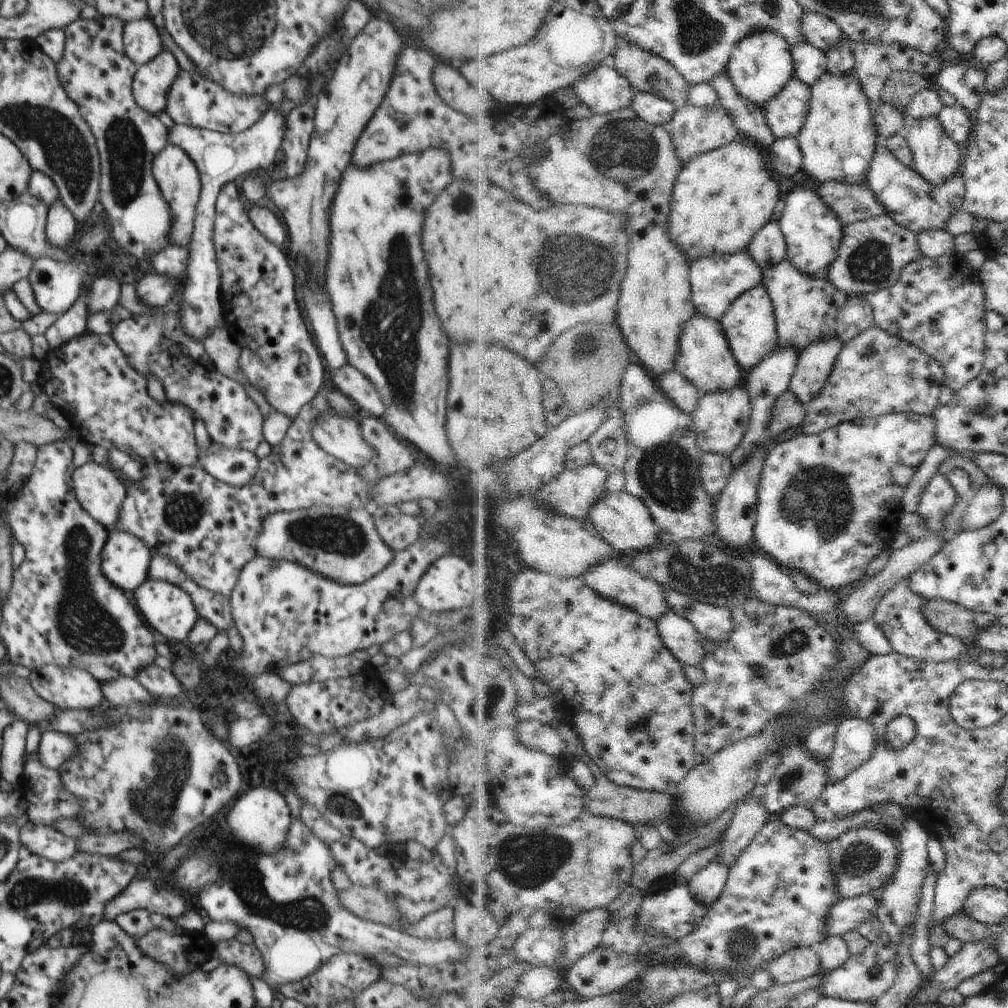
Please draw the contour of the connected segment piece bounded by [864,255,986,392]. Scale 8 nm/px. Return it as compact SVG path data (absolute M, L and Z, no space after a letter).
M923 255L914 260L898 280L896 286L864 296L875 309L875 326L900 336L903 340L917 345L945 368L945 387L959 392L982 373L986 344L986 312L984 312L984 288L978 271L968 265L953 263L952 257L929 258Z

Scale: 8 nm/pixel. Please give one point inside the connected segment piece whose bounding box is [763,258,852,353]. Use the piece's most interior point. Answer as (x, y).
(807, 306)

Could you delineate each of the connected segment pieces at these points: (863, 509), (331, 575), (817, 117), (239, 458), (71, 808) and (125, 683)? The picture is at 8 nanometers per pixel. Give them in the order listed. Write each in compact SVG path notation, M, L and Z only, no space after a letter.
M910 412L858 418L821 434L804 433L797 439L774 444L760 487L758 544L786 571L800 570L824 589L854 585L868 576L874 559L892 547L903 532L900 520L906 512L904 496L936 443L932 415Z
M327 505L310 506L270 514L256 536L256 552L272 560L296 562L339 584L354 585L370 580L385 570L395 552L378 534L371 508L348 509Z
M856 69L846 76L824 74L813 87L809 120L799 137L804 150L803 170L821 186L832 180L848 184L869 180L881 136L876 120L877 112L864 92L862 80L856 77Z
M211 441L208 450L198 450L197 465L218 481L242 488L252 482L258 470L258 460L248 450L230 449Z
M38 750L34 754L25 756L21 780L22 783L18 791L22 795L22 798L26 800L26 804L28 804L26 822L31 822L32 824L36 824L36 826L52 826L53 823L61 819L76 819L78 812L80 812L78 798L74 798L70 792L64 789L57 770L46 768L46 764L40 762Z
M118 676L116 680L101 684L104 697L112 706L130 706L132 702L140 704L152 704L156 698L152 697L136 680L126 676Z

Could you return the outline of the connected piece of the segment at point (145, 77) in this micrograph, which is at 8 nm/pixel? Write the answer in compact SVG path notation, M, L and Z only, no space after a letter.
M164 49L153 60L137 68L132 90L136 104L148 114L160 114L167 106L167 93L180 72L174 54Z

